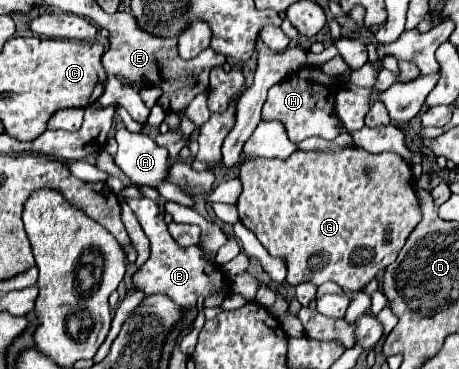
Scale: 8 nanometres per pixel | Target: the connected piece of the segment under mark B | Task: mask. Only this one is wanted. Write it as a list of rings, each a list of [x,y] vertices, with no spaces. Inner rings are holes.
[[[143,196],[143,198],[135,198],[135,200],[127,200],[127,204],[133,210],[133,214],[137,216],[137,220],[139,220],[145,236],[151,242],[151,256],[149,256],[149,260],[133,276],[135,288],[143,290],[145,296],[165,294],[175,304],[185,306],[187,310],[196,307],[199,297],[206,298],[209,294],[225,288],[225,276],[223,276],[223,272],[219,272],[215,266],[211,266],[207,260],[201,258],[199,246],[181,248],[171,238],[171,234],[167,232],[167,224],[163,222],[165,210],[161,210],[155,200],[149,200],[149,198]]]

